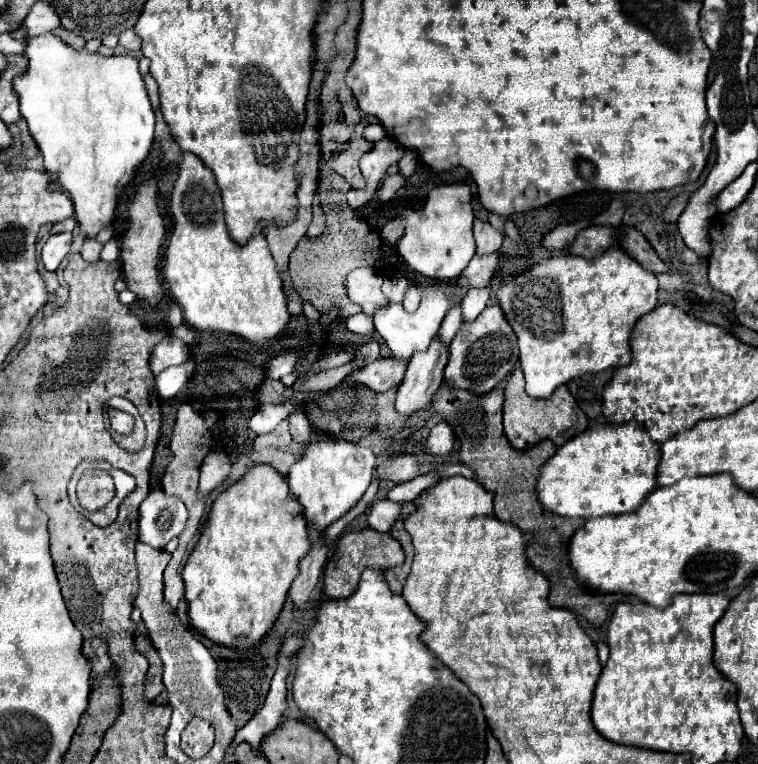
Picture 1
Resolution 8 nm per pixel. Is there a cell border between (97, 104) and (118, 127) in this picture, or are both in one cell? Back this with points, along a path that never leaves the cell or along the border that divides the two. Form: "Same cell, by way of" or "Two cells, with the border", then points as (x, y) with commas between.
Same cell, by way of (106, 113)

